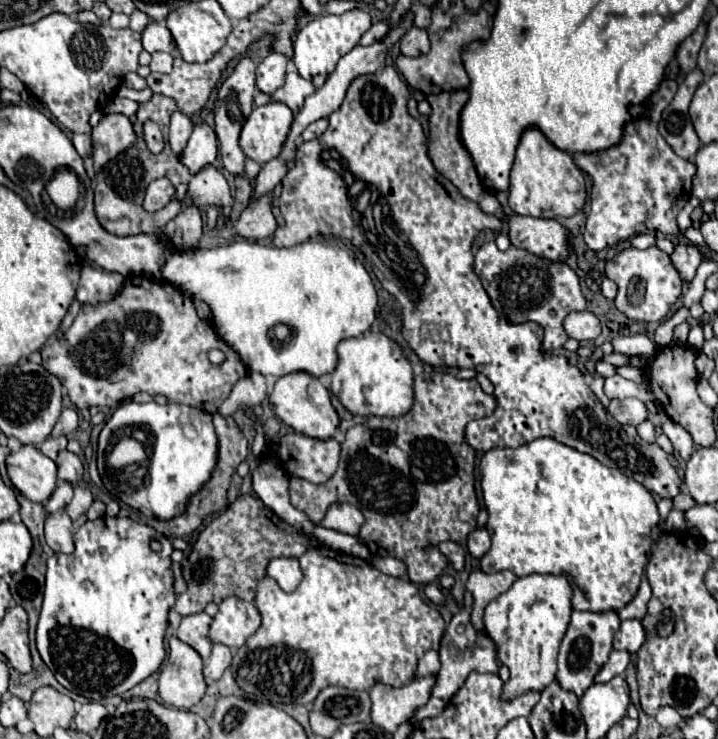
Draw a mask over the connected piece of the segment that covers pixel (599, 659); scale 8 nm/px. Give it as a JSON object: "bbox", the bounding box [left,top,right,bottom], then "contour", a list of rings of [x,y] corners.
{"bbox":[557,612,621,698],"contour":[[[573,612],[557,658],[557,682],[561,684],[561,688],[575,692],[579,698],[583,696],[583,692],[593,684],[593,676],[607,662],[613,636],[619,626],[621,620],[617,612]]]}

